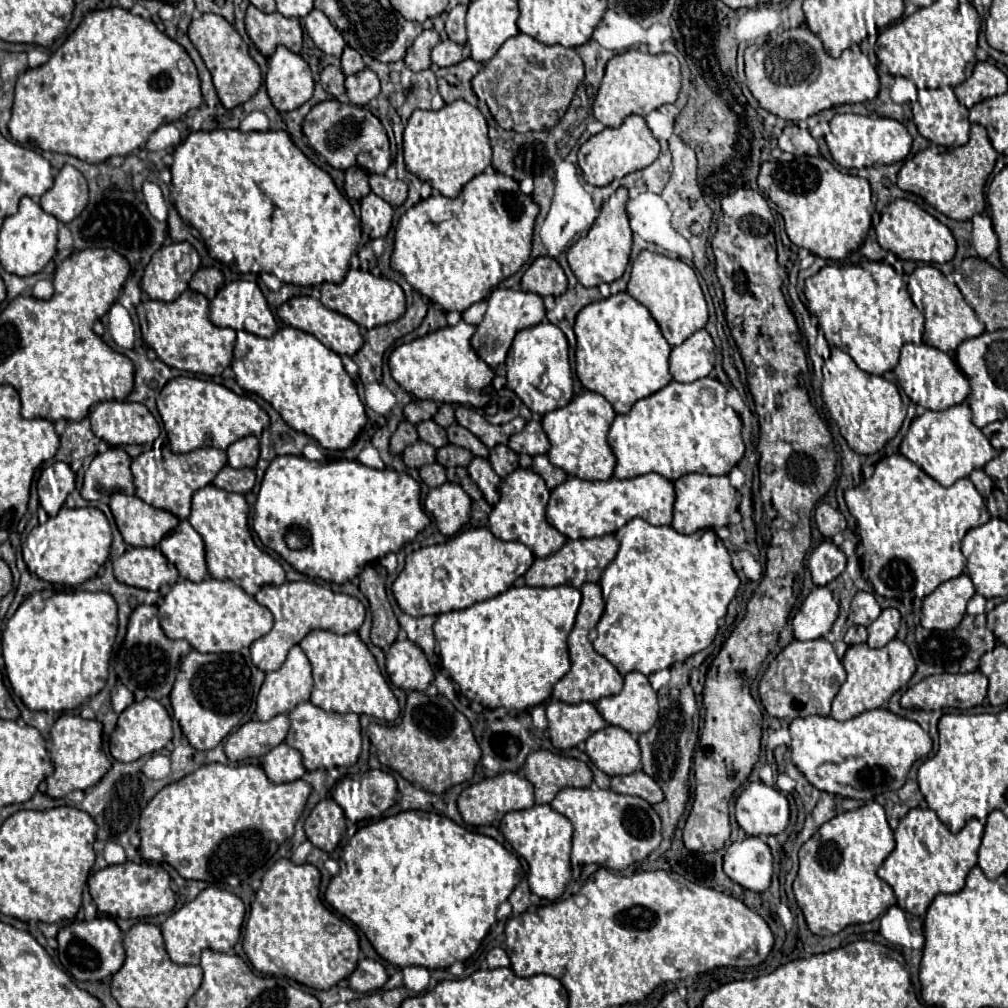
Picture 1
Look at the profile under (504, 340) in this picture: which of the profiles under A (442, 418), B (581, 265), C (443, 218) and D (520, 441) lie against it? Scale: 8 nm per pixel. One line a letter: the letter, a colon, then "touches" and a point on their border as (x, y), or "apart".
A: apart
B: apart
C: touches (491, 291)
D: apart

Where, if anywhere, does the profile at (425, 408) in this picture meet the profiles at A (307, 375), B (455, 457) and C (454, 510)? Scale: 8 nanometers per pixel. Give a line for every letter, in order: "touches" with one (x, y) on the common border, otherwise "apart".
A: apart
B: apart
C: apart

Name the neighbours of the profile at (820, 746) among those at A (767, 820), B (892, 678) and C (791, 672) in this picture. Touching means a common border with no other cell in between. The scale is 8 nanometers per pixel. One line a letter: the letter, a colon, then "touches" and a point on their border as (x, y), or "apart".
A: apart
B: touches (855, 715)
C: touches (809, 715)

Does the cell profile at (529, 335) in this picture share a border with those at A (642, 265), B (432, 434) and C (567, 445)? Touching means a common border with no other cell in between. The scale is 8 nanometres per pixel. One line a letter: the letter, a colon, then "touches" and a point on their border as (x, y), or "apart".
A: apart
B: apart
C: touches (558, 407)

